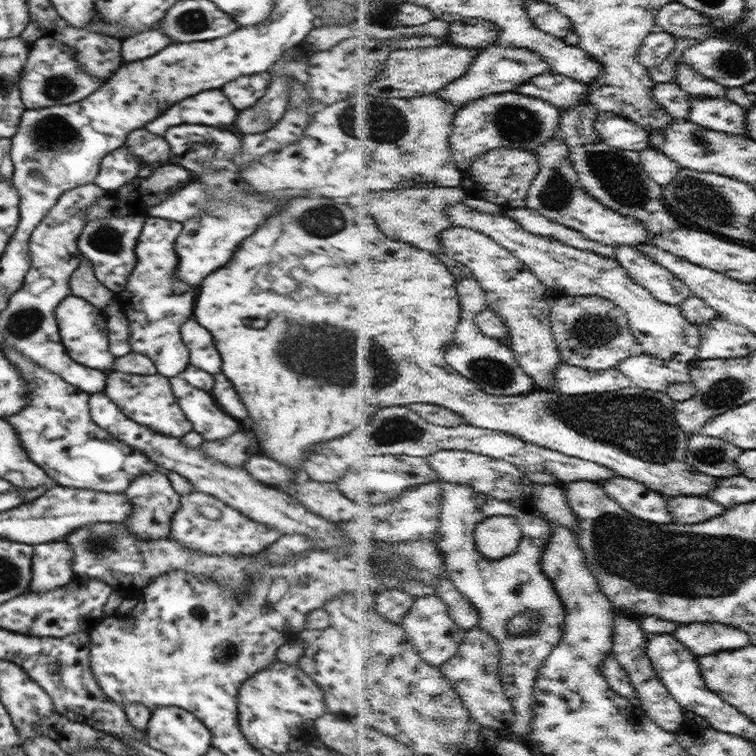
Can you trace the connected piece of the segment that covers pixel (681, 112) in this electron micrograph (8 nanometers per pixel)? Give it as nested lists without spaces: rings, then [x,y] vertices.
[[[675,81],[658,83],[655,86],[655,99],[659,105],[671,112],[680,122],[690,121],[692,114],[692,94]]]

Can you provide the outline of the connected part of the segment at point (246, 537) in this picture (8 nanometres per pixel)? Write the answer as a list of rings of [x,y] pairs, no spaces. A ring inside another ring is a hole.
[[[196,490],[180,497],[180,508],[171,518],[170,534],[184,548],[218,556],[254,555],[281,537],[275,528],[250,520],[225,502]]]

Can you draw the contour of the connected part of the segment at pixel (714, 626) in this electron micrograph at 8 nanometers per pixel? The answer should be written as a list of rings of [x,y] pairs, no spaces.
[[[724,623],[682,624],[675,635],[699,656],[752,644],[750,632]]]

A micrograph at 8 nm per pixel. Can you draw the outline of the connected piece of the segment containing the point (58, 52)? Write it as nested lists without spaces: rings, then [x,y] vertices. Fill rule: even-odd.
[[[42,36],[30,44],[28,58],[23,66],[19,80],[22,102],[28,110],[66,105],[78,102],[90,96],[95,90],[103,86],[106,80],[86,72],[76,60],[76,51],[56,40],[52,36]]]

